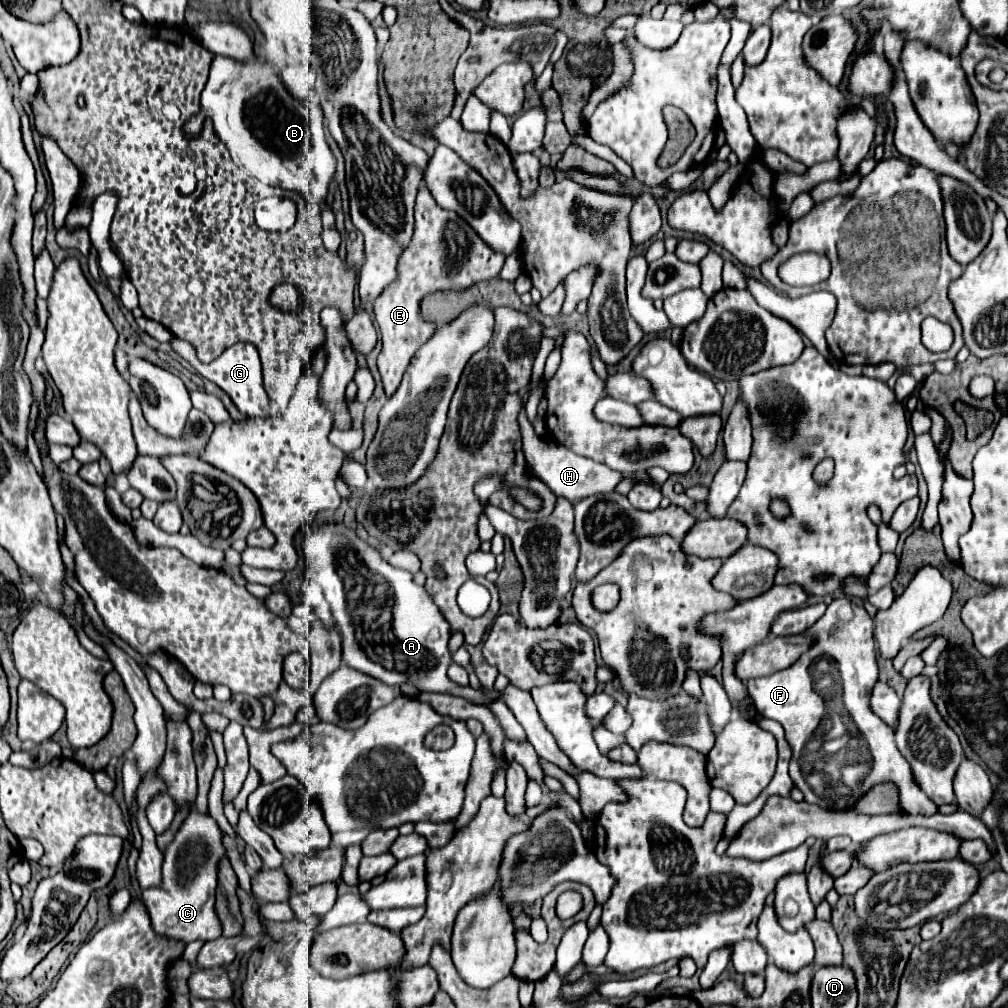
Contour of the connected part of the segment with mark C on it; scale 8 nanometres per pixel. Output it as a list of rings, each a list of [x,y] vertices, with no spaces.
[[[196,809],[184,819],[176,831],[172,843],[164,851],[162,883],[150,887],[142,893],[144,905],[152,915],[152,925],[158,935],[168,935],[168,939],[180,941],[212,941],[222,935],[222,925],[214,909],[216,885],[218,885],[218,865],[226,857],[226,847],[222,843],[222,831],[210,813],[198,813]]]

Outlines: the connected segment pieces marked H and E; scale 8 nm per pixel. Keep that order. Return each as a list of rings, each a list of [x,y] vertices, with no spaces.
[[[524,409],[520,411],[520,429],[522,429],[522,441],[524,441],[524,455],[526,455],[530,471],[536,477],[540,477],[552,489],[552,493],[556,497],[566,497],[568,501],[576,503],[576,499],[584,499],[584,495],[614,491],[614,487],[624,479],[624,473],[620,473],[620,471],[612,471],[608,467],[604,467],[602,463],[580,457],[574,451],[570,451],[568,447],[564,447],[562,443],[544,441],[542,437],[538,437],[534,433],[530,421],[526,419]]]
[[[426,187],[420,189],[420,195],[416,199],[416,229],[412,243],[404,249],[404,255],[400,257],[400,279],[396,279],[396,283],[390,283],[384,293],[374,301],[374,319],[382,333],[378,371],[382,375],[386,397],[392,397],[396,393],[412,355],[436,331],[436,325],[426,323],[420,315],[422,297],[434,291],[466,291],[480,281],[498,277],[504,259],[506,257],[488,247],[458,213],[442,209]]]

